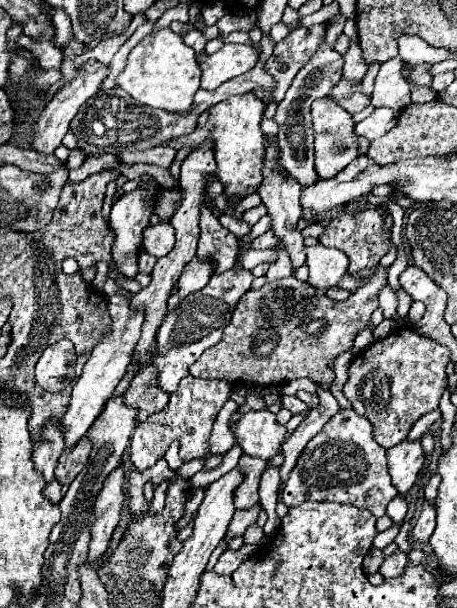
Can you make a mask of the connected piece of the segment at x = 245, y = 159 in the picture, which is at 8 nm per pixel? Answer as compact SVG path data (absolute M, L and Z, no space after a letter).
M233 95L209 109L209 121L203 129L195 129L191 135L181 137L177 141L169 141L171 147L181 149L191 143L199 147L207 137L215 141L215 161L217 173L215 177L225 185L225 195L247 195L249 189L257 189L263 169L263 131L259 127L265 111L265 101L257 95Z

